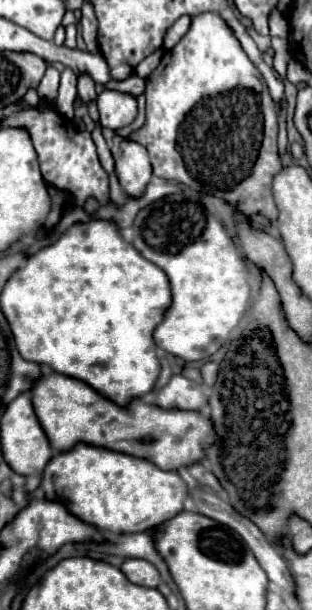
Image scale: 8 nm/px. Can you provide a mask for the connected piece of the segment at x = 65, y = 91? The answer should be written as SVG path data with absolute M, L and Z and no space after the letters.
M65 69L61 73L61 87L59 87L59 95L57 95L57 111L63 117L73 119L75 99L77 99L77 77L71 73L71 69Z

